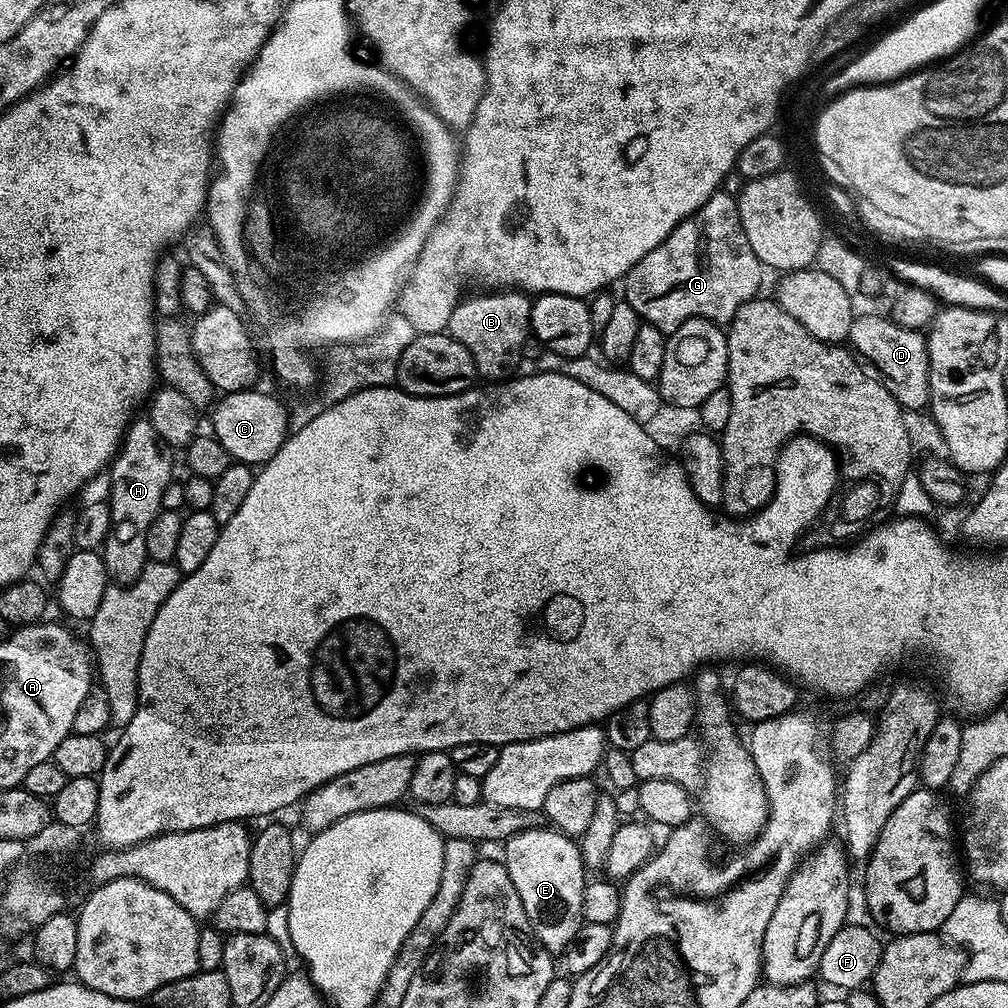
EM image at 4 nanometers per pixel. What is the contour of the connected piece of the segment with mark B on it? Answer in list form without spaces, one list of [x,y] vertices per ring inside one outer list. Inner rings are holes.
[[[484,290],[479,293],[481,296],[465,295],[460,303],[456,305],[456,309],[450,314],[448,319],[447,335],[454,337],[458,342],[462,342],[462,346],[466,346],[466,350],[470,350],[470,358],[474,358],[474,366],[476,367],[477,377],[483,378],[488,382],[503,382],[513,375],[519,369],[520,361],[524,359],[524,343],[530,338],[530,325],[532,322],[532,300],[525,293],[519,290]]]

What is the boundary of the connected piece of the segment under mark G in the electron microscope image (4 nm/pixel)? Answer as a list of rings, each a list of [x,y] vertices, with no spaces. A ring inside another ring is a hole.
[[[718,190],[694,214],[683,220],[672,233],[646,258],[642,258],[624,275],[623,303],[629,304],[645,324],[652,324],[658,330],[671,334],[690,318],[712,320],[716,324],[727,325],[734,314],[747,300],[753,299],[764,280],[766,269],[759,258],[750,250],[750,242],[746,242],[746,234],[742,230],[740,215],[736,209],[737,197]]]

